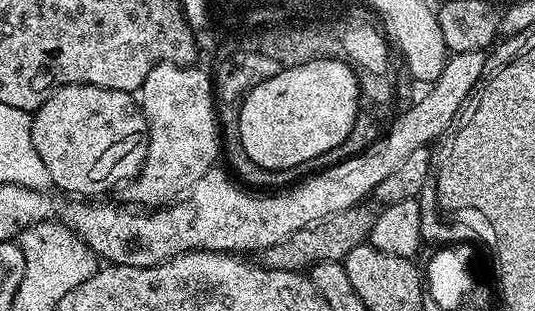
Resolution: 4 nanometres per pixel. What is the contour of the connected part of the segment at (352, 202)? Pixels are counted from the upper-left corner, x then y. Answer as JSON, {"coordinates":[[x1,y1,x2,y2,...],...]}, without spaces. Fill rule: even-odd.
{"coordinates":[[471,51,470,53,452,53,449,54,448,60,444,62,444,72,442,77,438,77,436,83,431,84,427,88,428,91,421,97,417,103,412,103,404,112,397,114,395,118,391,120,390,126,381,134,380,138,375,139,372,144,364,151,359,151,357,155,352,155,349,159,345,159,343,163,335,163,333,167,325,167,323,171,318,171,314,175,307,176,300,180,298,183,293,183,290,187,283,189,272,189,267,193,261,193,256,189,249,189,236,182,235,178,223,166,217,165,210,168,198,182,190,188,187,195,183,199,176,200,175,203,163,208,163,209,133,209,128,207,115,207,112,203,104,203,108,201,68,201,64,208,61,209,59,218,62,220,65,227,71,229,74,232,77,239,82,240,84,245,92,250,92,254,99,257,101,260,107,261,109,264,121,267,122,265,130,265,131,267,149,267,150,265,158,265,159,263,165,263,170,261,174,257,186,254,187,251,222,251,225,253,248,253,244,251,253,251,253,253,259,253,265,251,270,245,274,245,278,241,282,241,286,237,290,237,290,233,298,233,298,229,302,229,302,225,310,225,314,221,318,221,322,217,330,217,334,213,342,213,346,209,351,207,359,207,365,202,364,199,375,192,378,185,382,185,382,181,386,181,386,177,390,177,390,173,395,173,398,169,402,169,402,165,414,154,418,149,428,147,432,145,432,142,447,129,451,128,453,124,457,122,456,114,464,107,464,102,468,98,473,98,474,92,481,86,482,80,485,78,484,73,484,60,486,58,485,52]]}

